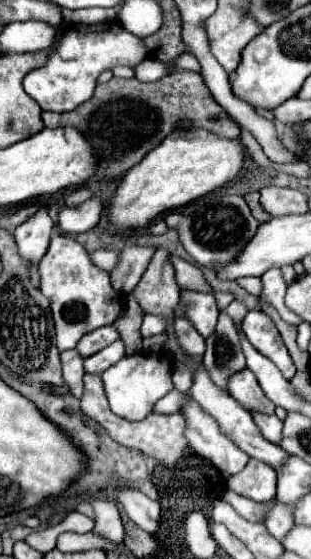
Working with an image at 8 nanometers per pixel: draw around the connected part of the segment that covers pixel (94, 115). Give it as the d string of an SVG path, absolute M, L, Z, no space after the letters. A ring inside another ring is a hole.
M171 72L169 76L149 84L139 82L137 78L123 78L123 82L119 78L111 78L107 84L99 84L95 96L73 112L43 112L43 122L47 128L73 126L91 140L97 154L101 154L101 162L105 164L103 176L107 178L117 178L139 164L141 158L161 144L171 130L177 130L183 120L191 120L193 126L225 138L239 138L239 126L213 100L201 74L197 72Z

